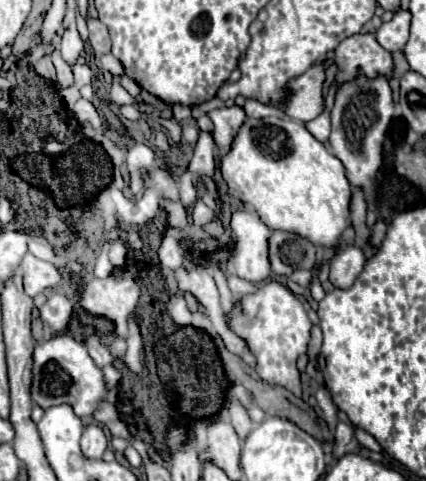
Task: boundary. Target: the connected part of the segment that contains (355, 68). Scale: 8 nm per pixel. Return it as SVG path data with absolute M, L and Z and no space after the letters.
M373 34L349 36L337 46L335 54L337 54L335 62L339 66L337 72L339 84L355 78L357 74L391 76L391 68L393 68L391 54L375 40Z

